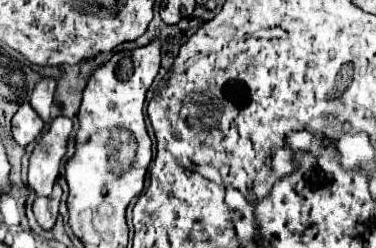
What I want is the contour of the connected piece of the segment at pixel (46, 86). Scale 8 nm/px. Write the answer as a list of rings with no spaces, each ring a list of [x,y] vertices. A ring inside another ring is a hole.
[[[43,77],[35,89],[33,89],[33,95],[31,95],[31,105],[33,109],[41,115],[41,119],[47,123],[49,121],[49,109],[51,109],[51,103],[53,103],[53,95],[55,95],[55,81],[51,77]]]

